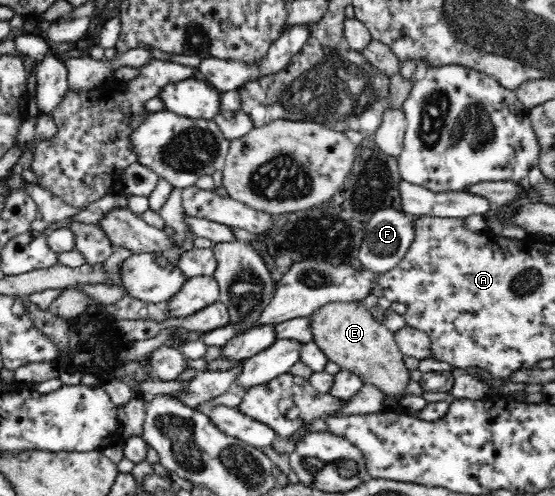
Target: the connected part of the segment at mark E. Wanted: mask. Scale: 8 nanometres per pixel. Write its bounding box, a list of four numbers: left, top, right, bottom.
[310,301,410,399]

